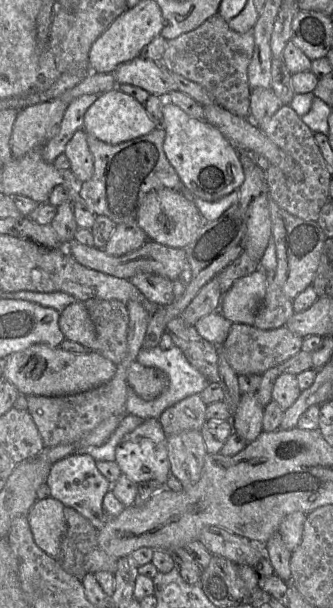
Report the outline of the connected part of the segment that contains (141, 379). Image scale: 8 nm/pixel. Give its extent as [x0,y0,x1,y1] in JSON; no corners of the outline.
[127,361,167,400]

